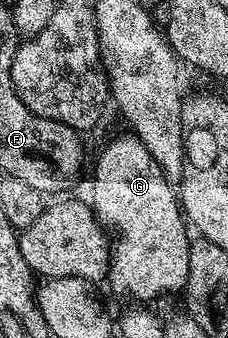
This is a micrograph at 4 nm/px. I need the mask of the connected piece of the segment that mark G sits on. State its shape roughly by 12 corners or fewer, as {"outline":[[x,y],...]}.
{"outline":[[141,138],[99,153],[88,199],[112,233],[108,284],[183,290],[192,239]]}

